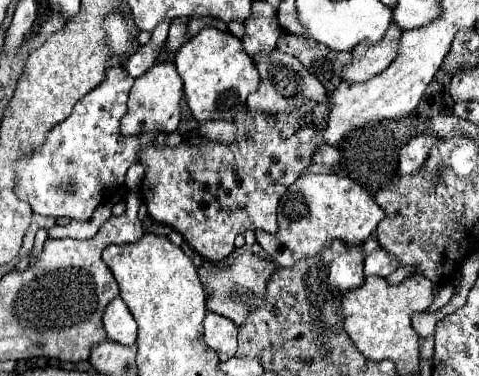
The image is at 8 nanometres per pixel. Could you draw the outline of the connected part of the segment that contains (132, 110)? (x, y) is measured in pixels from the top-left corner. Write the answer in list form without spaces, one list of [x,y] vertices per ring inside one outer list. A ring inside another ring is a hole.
[[[171,60],[155,62],[151,70],[147,70],[141,78],[137,78],[131,88],[129,102],[127,102],[129,110],[127,110],[127,116],[123,116],[121,120],[121,134],[135,136],[141,132],[149,132],[157,126],[161,126],[167,134],[175,132],[181,118],[181,106],[179,106],[181,96],[183,96],[183,82],[177,74],[175,64]]]

